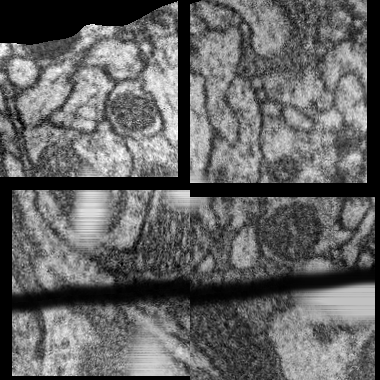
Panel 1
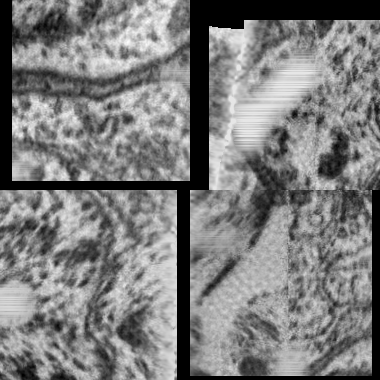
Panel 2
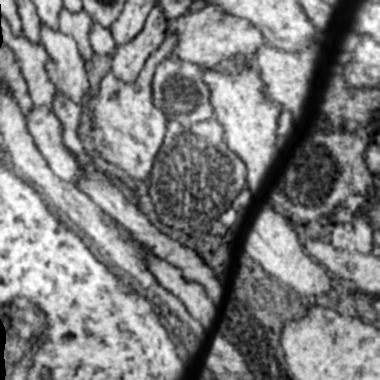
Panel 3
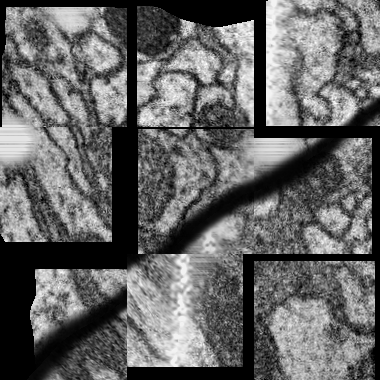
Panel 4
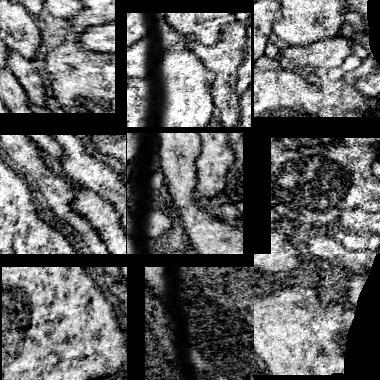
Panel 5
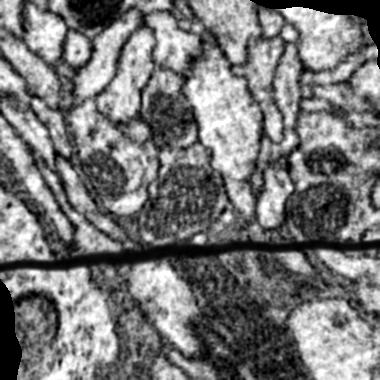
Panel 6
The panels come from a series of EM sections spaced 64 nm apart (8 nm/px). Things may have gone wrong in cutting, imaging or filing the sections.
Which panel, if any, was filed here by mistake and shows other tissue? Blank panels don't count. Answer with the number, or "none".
2

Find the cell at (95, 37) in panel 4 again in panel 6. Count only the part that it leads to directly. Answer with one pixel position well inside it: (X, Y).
(78, 51)

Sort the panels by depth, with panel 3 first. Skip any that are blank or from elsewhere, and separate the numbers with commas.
3, 5, 6, 1, 4

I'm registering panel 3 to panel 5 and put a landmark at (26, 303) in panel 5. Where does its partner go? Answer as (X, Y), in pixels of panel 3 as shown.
(44, 310)

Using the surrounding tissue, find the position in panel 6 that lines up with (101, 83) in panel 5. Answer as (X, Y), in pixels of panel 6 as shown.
(116, 150)

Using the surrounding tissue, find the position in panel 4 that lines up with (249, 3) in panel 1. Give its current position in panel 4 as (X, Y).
(368, 10)

